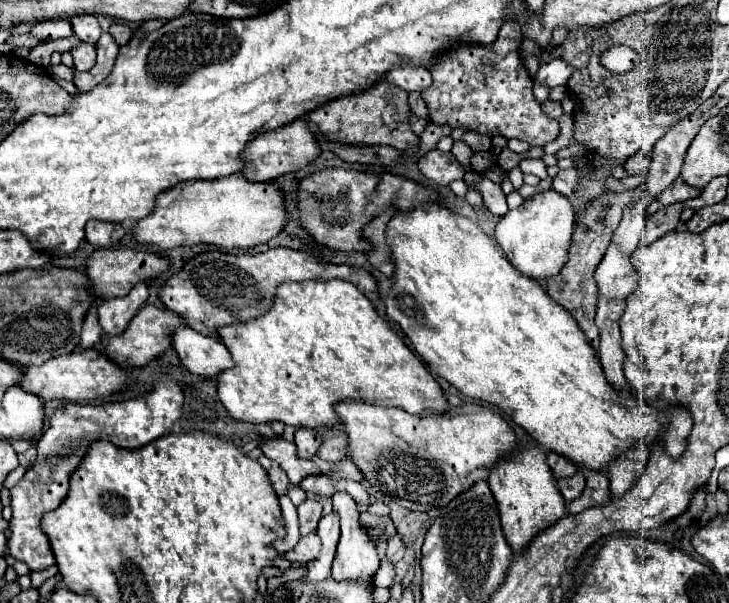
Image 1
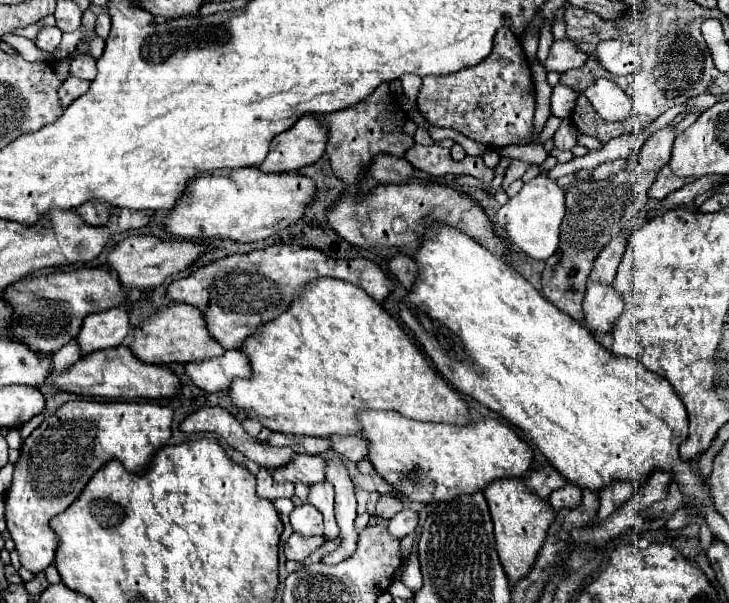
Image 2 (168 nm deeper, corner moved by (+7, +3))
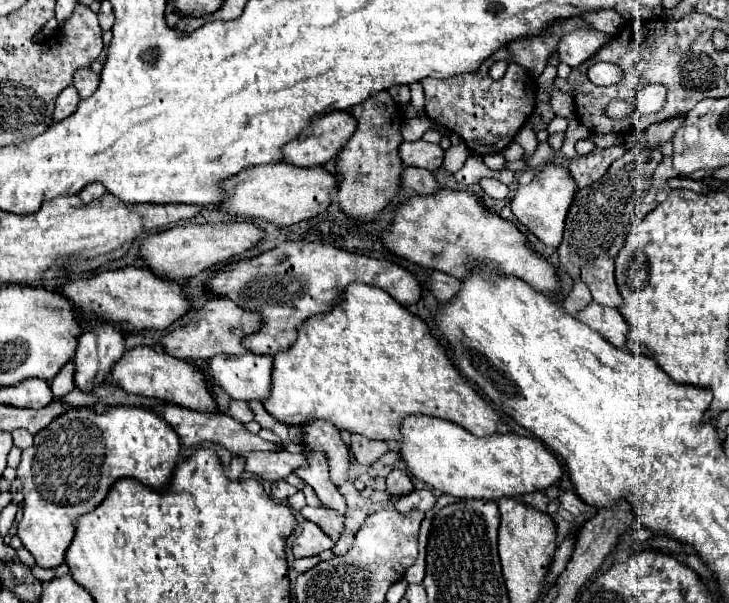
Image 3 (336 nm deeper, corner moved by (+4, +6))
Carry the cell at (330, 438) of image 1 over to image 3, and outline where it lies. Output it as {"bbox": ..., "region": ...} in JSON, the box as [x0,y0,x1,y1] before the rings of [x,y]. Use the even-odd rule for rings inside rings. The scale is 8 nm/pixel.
{"bbox":[351,434,389,466],"region":[[[351,434],[351,452],[355,456],[355,460],[359,464],[365,464],[365,466],[371,466],[373,462],[377,462],[377,458],[381,454],[385,454],[389,450],[387,442],[381,442],[381,440],[369,440],[365,436],[359,436],[359,434]]]}

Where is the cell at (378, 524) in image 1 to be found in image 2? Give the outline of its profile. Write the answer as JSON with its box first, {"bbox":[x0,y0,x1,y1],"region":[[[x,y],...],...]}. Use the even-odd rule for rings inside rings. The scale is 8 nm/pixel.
{"bbox":[376,495,404,519],"region":[[[380,495],[380,499],[378,499],[378,503],[376,503],[376,515],[380,517],[380,519],[390,519],[392,515],[396,515],[400,509],[404,507],[404,503],[398,499],[398,497],[394,497],[394,495]]]}

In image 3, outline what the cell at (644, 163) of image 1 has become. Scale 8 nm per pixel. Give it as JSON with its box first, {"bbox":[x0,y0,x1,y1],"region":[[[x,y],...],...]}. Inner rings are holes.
{"bbox":[569,144,625,188],"region":[[[621,144],[611,146],[611,148],[595,148],[591,154],[571,160],[569,172],[575,178],[579,188],[589,186],[595,180],[599,180],[609,170],[609,166],[621,158],[623,152],[625,152],[625,148]]]}

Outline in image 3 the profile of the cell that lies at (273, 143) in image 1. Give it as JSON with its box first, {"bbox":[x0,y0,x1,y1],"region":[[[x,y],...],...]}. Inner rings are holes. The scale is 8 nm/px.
{"bbox":[281,112,355,166],"region":[[[329,112],[313,120],[297,140],[281,148],[283,160],[293,166],[321,166],[337,156],[355,132],[355,120],[347,112]]]}

